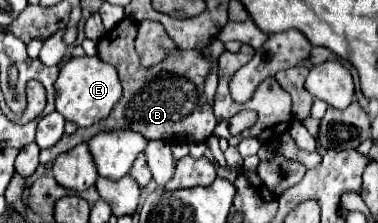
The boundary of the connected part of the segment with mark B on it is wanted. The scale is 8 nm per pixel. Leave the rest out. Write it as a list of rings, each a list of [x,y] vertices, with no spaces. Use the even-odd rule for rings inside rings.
[[[129,16],[109,30],[97,44],[97,56],[113,64],[119,72],[119,80],[123,84],[123,98],[113,108],[111,116],[103,122],[93,124],[91,128],[79,128],[75,134],[63,134],[63,138],[47,150],[41,150],[41,164],[53,162],[59,154],[75,148],[79,142],[87,142],[91,136],[103,130],[135,130],[141,132],[147,140],[165,140],[169,144],[191,144],[205,142],[217,124],[213,110],[207,106],[203,96],[203,82],[211,70],[209,60],[201,50],[179,50],[169,54],[169,58],[149,70],[141,68],[139,56],[133,48],[137,36],[137,24],[129,20]]]

